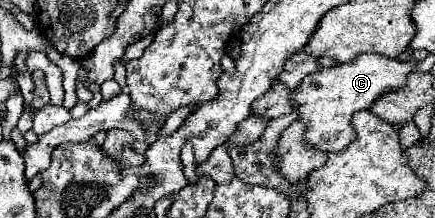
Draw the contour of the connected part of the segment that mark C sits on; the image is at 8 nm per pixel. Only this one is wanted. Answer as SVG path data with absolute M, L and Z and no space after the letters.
M376 53L358 55L352 63L342 63L336 67L324 67L312 75L306 75L292 91L292 103L298 105L300 119L308 123L306 141L322 151L340 151L356 139L352 129L352 115L362 109L370 109L376 99L384 93L402 89L408 75L414 71L418 61L400 61Z

